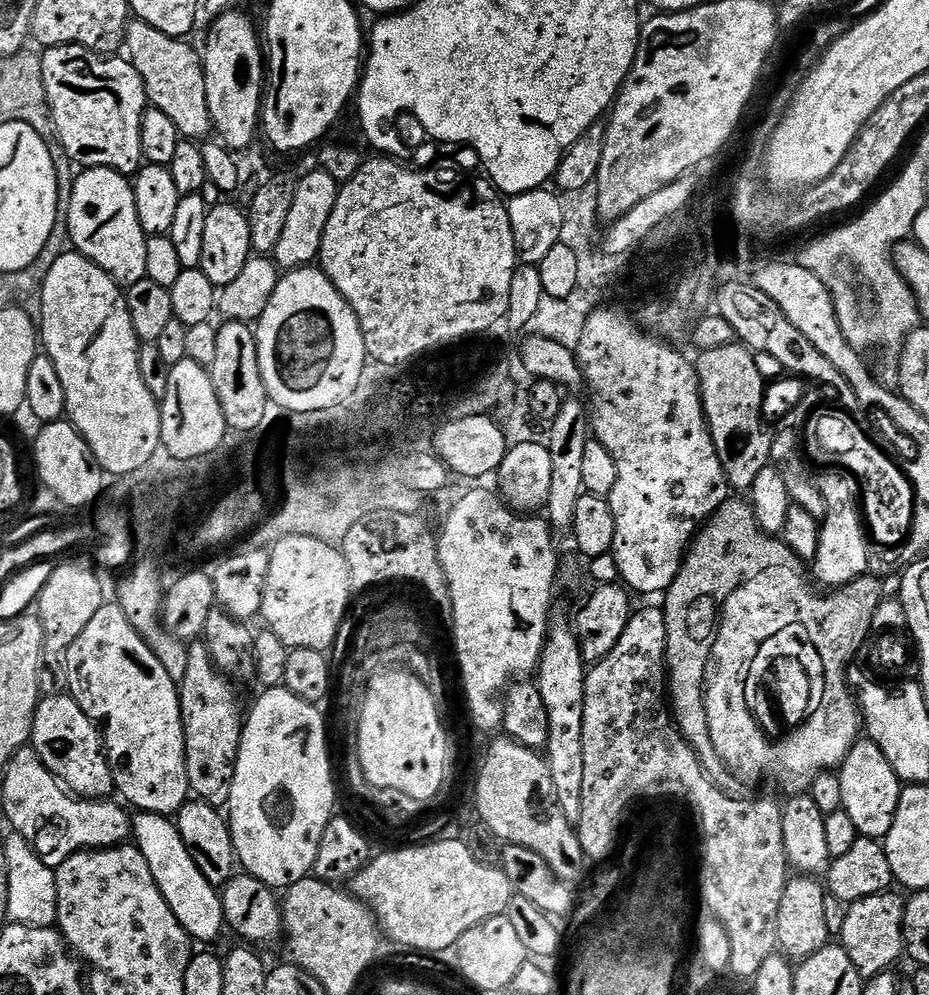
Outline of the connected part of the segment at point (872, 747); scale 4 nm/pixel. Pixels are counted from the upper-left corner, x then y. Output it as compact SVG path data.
M861 738L849 750L844 763L838 769L838 775L842 782L842 811L850 814L861 837L883 841L890 826L894 826L894 814L898 810L902 791L902 782L890 762L886 762L886 754L882 754L880 747L872 740Z

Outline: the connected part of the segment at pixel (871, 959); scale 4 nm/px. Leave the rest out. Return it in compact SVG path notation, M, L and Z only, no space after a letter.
M889 890L848 905L846 922L842 926L838 940L846 950L846 954L850 954L850 962L854 962L861 977L871 978L878 975L879 972L887 972L900 955L902 957L905 955L905 901L899 900L894 893L895 891Z

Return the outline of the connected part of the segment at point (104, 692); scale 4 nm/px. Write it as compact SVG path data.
M105 602L98 614L90 618L86 630L82 630L82 634L78 634L78 638L74 638L74 642L66 649L67 656L67 695L75 698L78 706L82 706L90 719L102 722L102 743L106 749L108 765L112 767L115 791L121 792L133 804L133 809L175 817L181 806L190 799L184 723L180 713L177 681L172 680L170 674L166 674L162 662L158 662L150 646L140 637L130 618L126 618L116 602Z

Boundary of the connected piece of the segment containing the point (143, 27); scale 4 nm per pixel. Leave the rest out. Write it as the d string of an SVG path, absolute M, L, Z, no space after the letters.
M137 19L129 23L123 42L127 59L131 60L142 78L149 105L162 110L162 114L166 114L166 118L174 122L174 126L184 138L204 136L207 132L213 131L210 110L206 102L206 78L202 56L188 43L187 39L167 36L154 30L154 26Z

